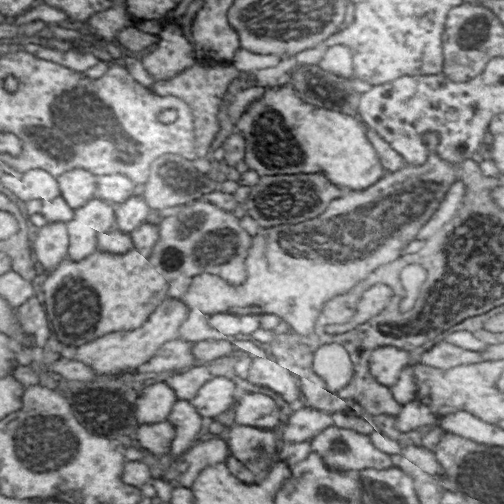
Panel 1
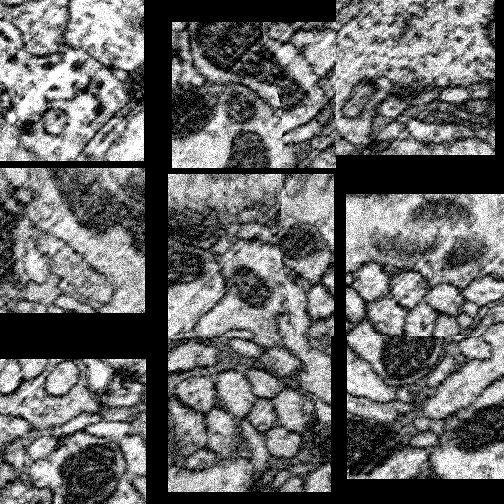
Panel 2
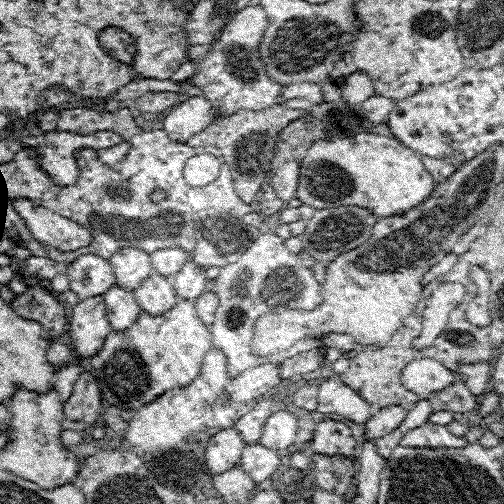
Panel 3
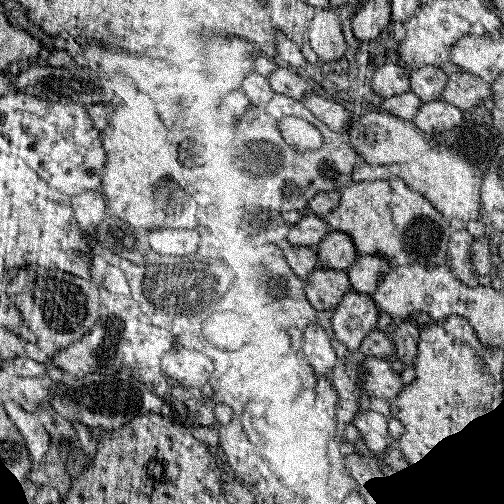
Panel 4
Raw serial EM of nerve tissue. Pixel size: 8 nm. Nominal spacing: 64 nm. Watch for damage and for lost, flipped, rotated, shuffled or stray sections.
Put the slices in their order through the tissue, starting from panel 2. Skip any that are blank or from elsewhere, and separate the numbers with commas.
2, 1, 3, 4

